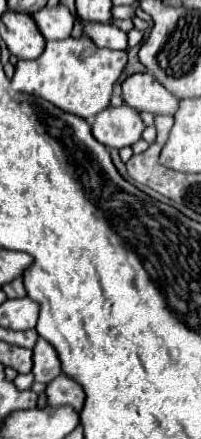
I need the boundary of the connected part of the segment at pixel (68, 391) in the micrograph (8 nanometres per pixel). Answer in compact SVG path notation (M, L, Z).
M60 373L52 383L48 383L44 393L46 393L46 401L50 407L70 405L72 409L82 409L84 391L74 379L70 379L64 373Z

